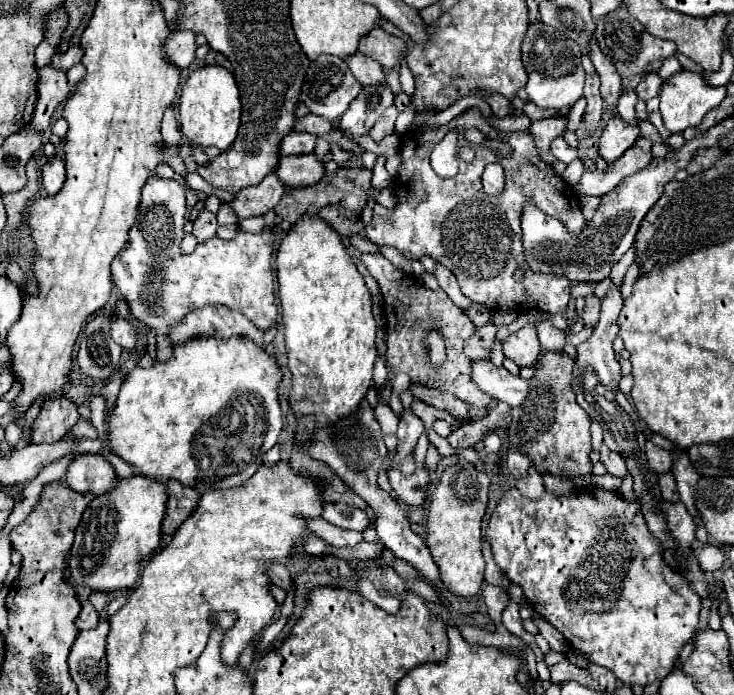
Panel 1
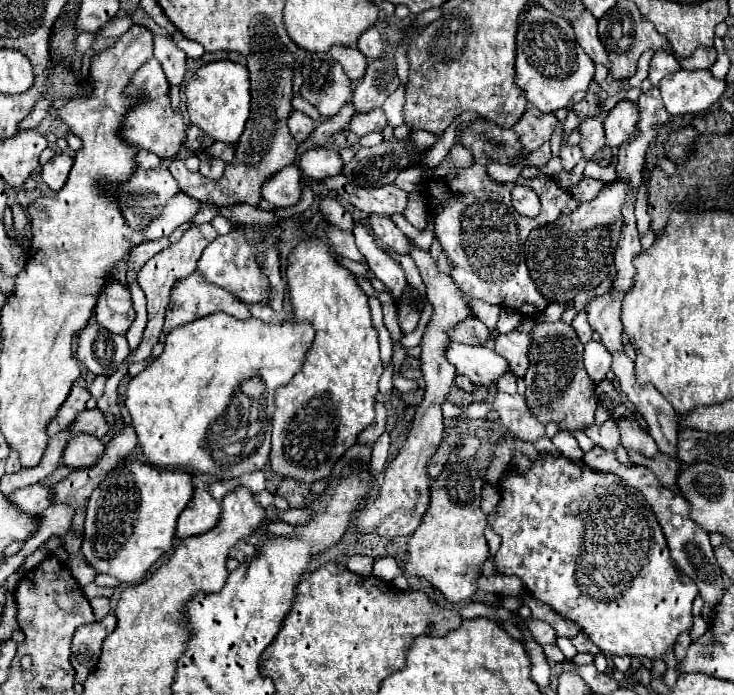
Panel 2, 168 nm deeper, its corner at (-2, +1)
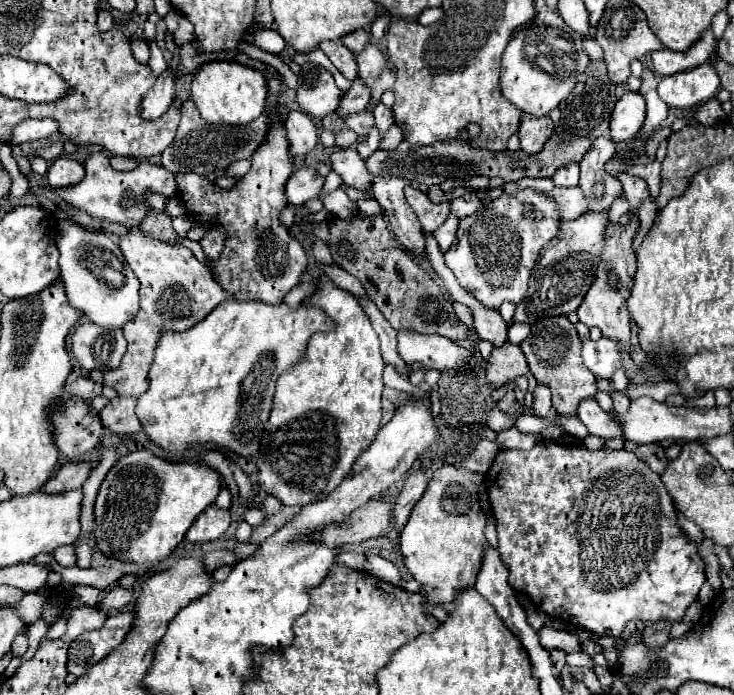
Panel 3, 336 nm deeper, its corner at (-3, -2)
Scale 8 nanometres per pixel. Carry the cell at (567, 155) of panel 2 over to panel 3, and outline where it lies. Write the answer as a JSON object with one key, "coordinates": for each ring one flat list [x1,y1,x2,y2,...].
{"coordinates":[[566,164,556,170,556,174,552,176,552,182,558,188,572,188,572,186,578,186,578,174,580,174,578,164]]}

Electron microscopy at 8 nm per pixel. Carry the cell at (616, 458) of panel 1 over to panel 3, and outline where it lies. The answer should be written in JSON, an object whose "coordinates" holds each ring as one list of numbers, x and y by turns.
{"coordinates":[[588,398,584,402,580,402,578,406,578,418,586,424,588,432,600,438,618,438,622,436,618,432,618,428,614,428,614,424,610,424,608,414,598,406,598,402,594,398]]}

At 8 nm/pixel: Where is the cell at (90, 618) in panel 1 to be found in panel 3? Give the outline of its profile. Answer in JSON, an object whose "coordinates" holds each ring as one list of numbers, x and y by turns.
{"coordinates":[[116,586,116,588,112,588,112,590,106,594,106,598,104,598,104,600,98,604,98,608,100,608,100,610,122,608,122,606,130,604,130,600,132,600,132,590]]}

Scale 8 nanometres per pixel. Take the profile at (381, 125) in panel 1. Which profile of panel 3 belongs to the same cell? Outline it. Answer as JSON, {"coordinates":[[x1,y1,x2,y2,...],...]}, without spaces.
{"coordinates":[[362,110,362,112,356,112,356,114,350,114,344,118,344,124,354,130,358,136,366,136,370,132,370,128,374,126,374,116,372,112,368,110]]}

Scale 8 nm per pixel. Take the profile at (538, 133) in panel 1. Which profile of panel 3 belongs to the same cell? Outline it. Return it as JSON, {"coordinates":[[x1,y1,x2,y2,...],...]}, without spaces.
{"coordinates":[[522,116,522,124,518,128,520,134,520,146,528,152,540,152,542,144,546,142,546,138,550,136,550,130,554,130,554,124,550,120,550,116]]}

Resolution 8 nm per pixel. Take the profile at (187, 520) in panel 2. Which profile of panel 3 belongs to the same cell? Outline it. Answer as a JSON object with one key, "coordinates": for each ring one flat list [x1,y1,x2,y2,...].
{"coordinates":[[216,504,208,506,186,532,190,542,210,542,220,538,230,526,230,510,220,510]]}

